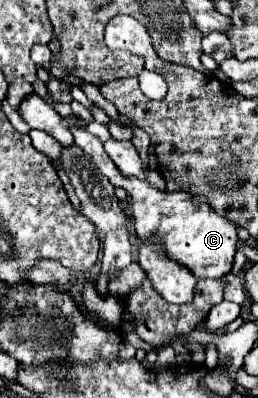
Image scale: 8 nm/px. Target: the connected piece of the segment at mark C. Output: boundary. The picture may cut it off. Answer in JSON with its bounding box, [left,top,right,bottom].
[65,116,239,278]

